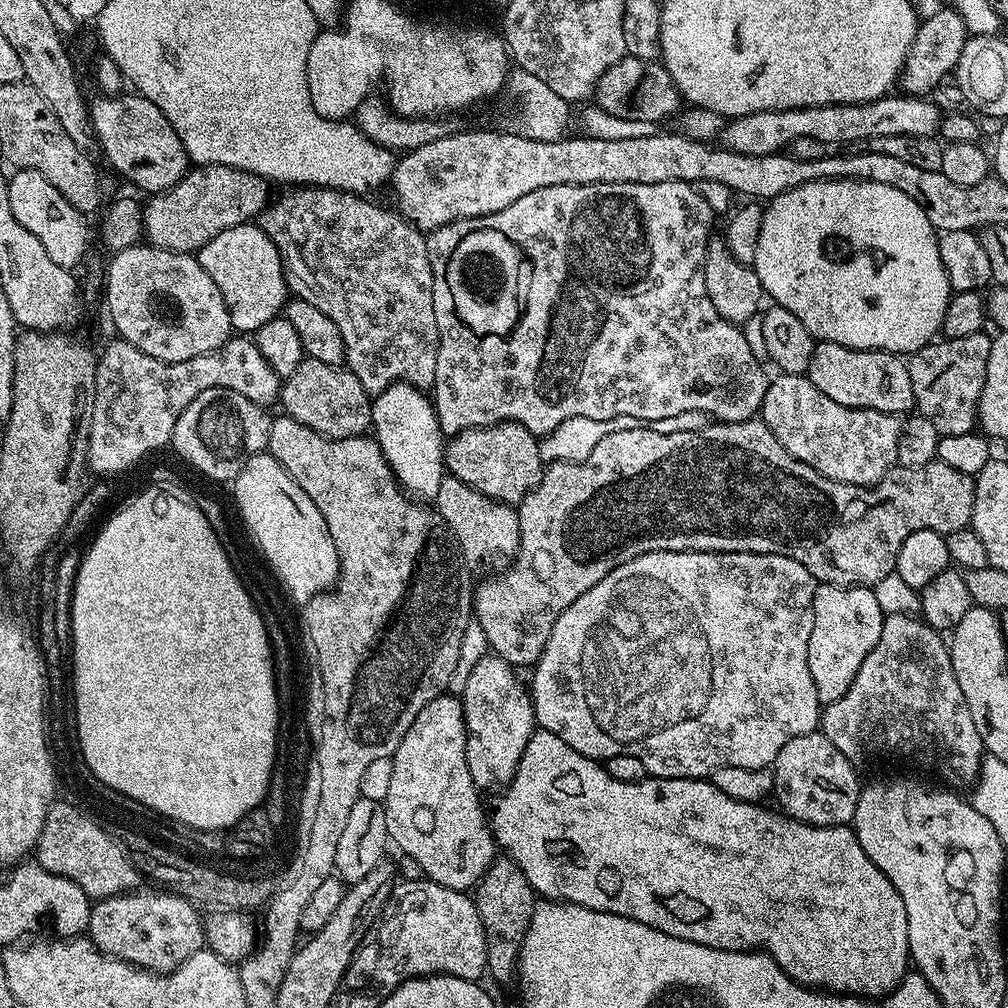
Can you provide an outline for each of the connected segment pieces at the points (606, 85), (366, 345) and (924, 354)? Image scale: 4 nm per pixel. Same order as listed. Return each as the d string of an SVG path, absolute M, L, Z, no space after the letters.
M625 54L602 78L598 78L594 104L617 118L650 122L659 125L662 120L675 117L682 108L682 97L663 63L642 60Z
M296 186L285 192L288 192L285 196L280 196L277 200L275 197L275 199L263 208L259 214L258 223L260 229L270 238L270 242L274 242L274 246L278 246L278 254L284 260L284 277L288 283L289 293L297 300L310 302L310 306L318 306L318 310L322 310L322 314L326 314L326 318L330 318L330 322L334 322L334 326L338 326L338 332L342 334L342 342L346 346L346 367L349 372L353 372L354 375L356 375L358 382L362 382L362 386L368 391L369 396L379 396L396 381L407 381L421 390L431 389L436 383L436 363L438 362L438 346L440 345L440 339L438 338L438 322L434 318L434 274L430 270L430 254L428 253L428 241L425 233L420 231L419 228L413 227L408 220L393 211L391 207L389 207L390 209L379 208L378 205L371 204L371 202L368 201L368 198L355 192L342 192L339 188L317 188L315 186Z
M987 331L966 338L940 338L907 357L910 386L914 386L914 408L930 418L941 436L966 434L977 427L976 407L986 382L986 358L990 358L992 336Z

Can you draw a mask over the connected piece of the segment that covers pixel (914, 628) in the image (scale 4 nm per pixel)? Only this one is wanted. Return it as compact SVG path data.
M889 613L876 646L866 656L850 689L821 711L820 731L857 770L883 753L904 758L958 784L973 783L986 754L958 678L954 675L951 649L943 635L909 613Z

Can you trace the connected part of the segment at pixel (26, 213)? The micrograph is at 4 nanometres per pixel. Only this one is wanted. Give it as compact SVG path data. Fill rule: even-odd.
M21 168L11 173L8 189L10 190L10 210L38 242L46 249L46 254L50 254L53 262L58 262L58 266L72 270L75 264L80 264L84 260L84 255L88 252L88 224L85 213L78 211L38 170L26 170Z

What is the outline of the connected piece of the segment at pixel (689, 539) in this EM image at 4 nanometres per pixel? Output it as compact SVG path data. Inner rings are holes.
M753 418L722 424L709 423L709 428L700 428L697 432L655 432L655 427L641 426L630 428L617 427L614 434L606 434L594 450L584 460L558 460L549 463L540 476L540 481L524 495L518 505L520 514L520 548L516 551L514 559L507 565L501 576L492 576L475 585L472 597L472 611L475 620L481 624L483 633L486 634L486 642L489 649L495 655L500 656L507 664L517 669L527 669L534 666L540 660L542 650L546 650L546 642L550 638L550 630L554 630L554 622L562 615L575 600L582 598L590 586L598 586L606 574L610 574L618 566L638 558L642 554L651 552L753 552L754 554L778 554L786 558L794 558L794 562L802 562L806 570L810 570L812 579L821 584L846 584L849 586L874 586L882 578L893 575L898 562L898 550L902 548L902 542L914 530L934 530L941 536L950 534L954 530L962 530L969 527L972 522L974 510L975 479L958 470L954 466L946 466L946 462L935 459L926 462L926 466L914 466L913 468L901 468L893 466L888 473L871 486L859 484L843 484L834 482L818 470L806 466L798 458L794 458L774 438L772 431L765 426L763 419Z

